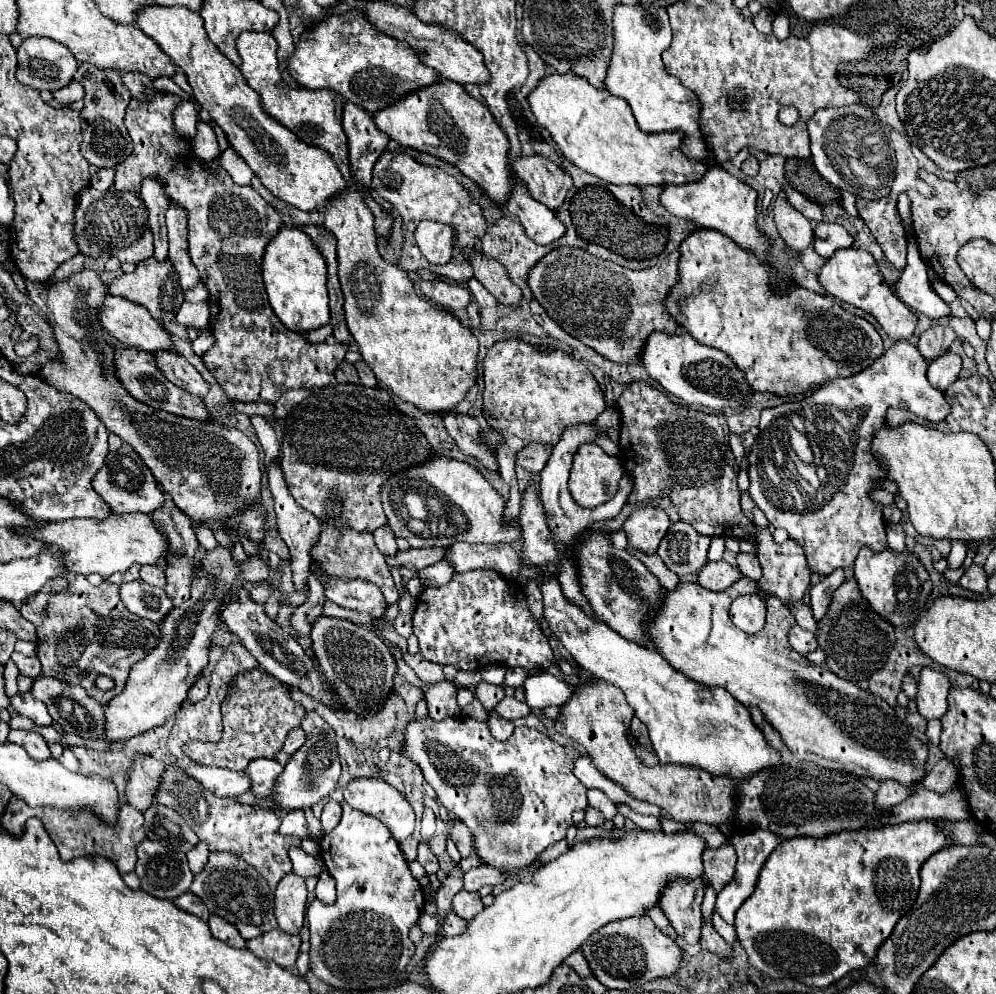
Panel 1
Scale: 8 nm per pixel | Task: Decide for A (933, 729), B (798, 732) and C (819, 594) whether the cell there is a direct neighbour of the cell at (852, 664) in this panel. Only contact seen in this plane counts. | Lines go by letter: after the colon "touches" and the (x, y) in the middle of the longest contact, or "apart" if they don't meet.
A: apart
B: touches (841, 676)
C: touches (831, 598)

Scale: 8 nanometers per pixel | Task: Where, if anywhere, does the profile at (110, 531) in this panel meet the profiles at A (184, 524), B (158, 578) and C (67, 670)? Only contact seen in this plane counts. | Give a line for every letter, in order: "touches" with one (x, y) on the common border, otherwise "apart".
A: touches (164, 532)
B: touches (151, 564)
C: touches (78, 573)

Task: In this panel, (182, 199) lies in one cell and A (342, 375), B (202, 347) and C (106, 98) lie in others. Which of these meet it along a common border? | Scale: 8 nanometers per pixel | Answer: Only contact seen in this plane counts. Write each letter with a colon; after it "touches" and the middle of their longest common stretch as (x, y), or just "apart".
A: touches (336, 369)
B: touches (213, 341)
C: touches (128, 134)

